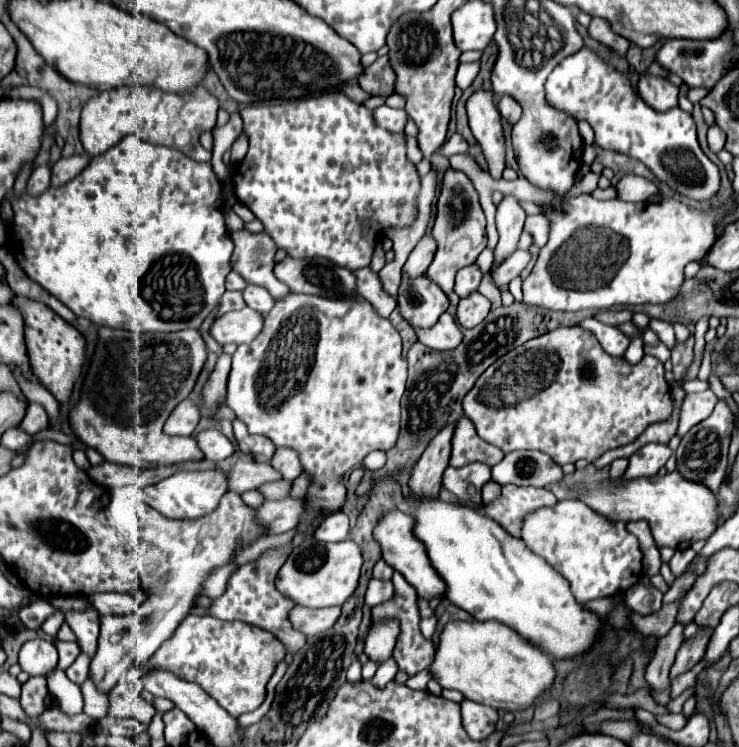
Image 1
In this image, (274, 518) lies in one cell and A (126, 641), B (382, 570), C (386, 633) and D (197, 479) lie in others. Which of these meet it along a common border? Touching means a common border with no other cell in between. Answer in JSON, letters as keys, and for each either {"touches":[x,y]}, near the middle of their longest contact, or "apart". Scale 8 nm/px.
{"A":{"touches":[255,518]},"B":"apart","C":"apart","D":"apart"}

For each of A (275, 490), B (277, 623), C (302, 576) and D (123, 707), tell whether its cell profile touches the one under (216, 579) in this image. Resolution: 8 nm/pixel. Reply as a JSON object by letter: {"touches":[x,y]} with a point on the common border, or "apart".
{"A":"apart","B":{"touches":[225,585]},"C":"apart","D":"apart"}

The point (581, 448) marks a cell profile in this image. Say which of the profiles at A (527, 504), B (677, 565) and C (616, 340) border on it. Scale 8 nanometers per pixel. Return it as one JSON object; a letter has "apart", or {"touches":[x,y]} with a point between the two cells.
{"A":"apart","B":"apart","C":{"touches":[598,342]}}

